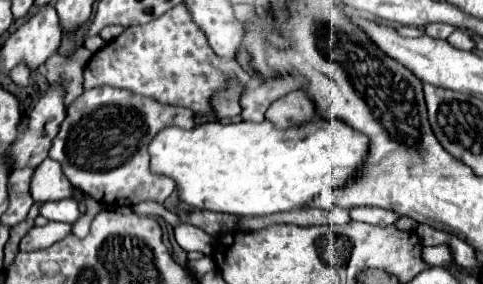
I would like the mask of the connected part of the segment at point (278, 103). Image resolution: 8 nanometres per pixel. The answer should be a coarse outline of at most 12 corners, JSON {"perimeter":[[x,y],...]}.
{"perimeter":[[305,90],[275,100],[265,118],[279,128],[311,120],[317,108]]}

